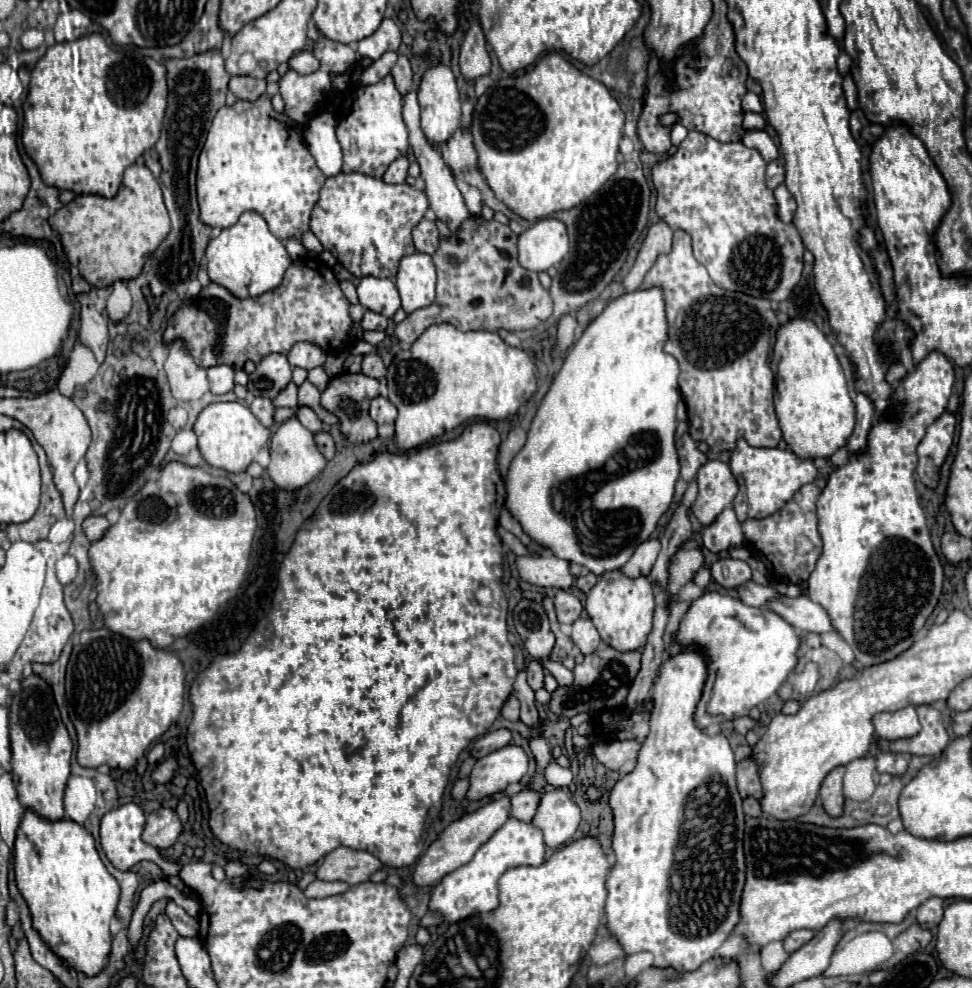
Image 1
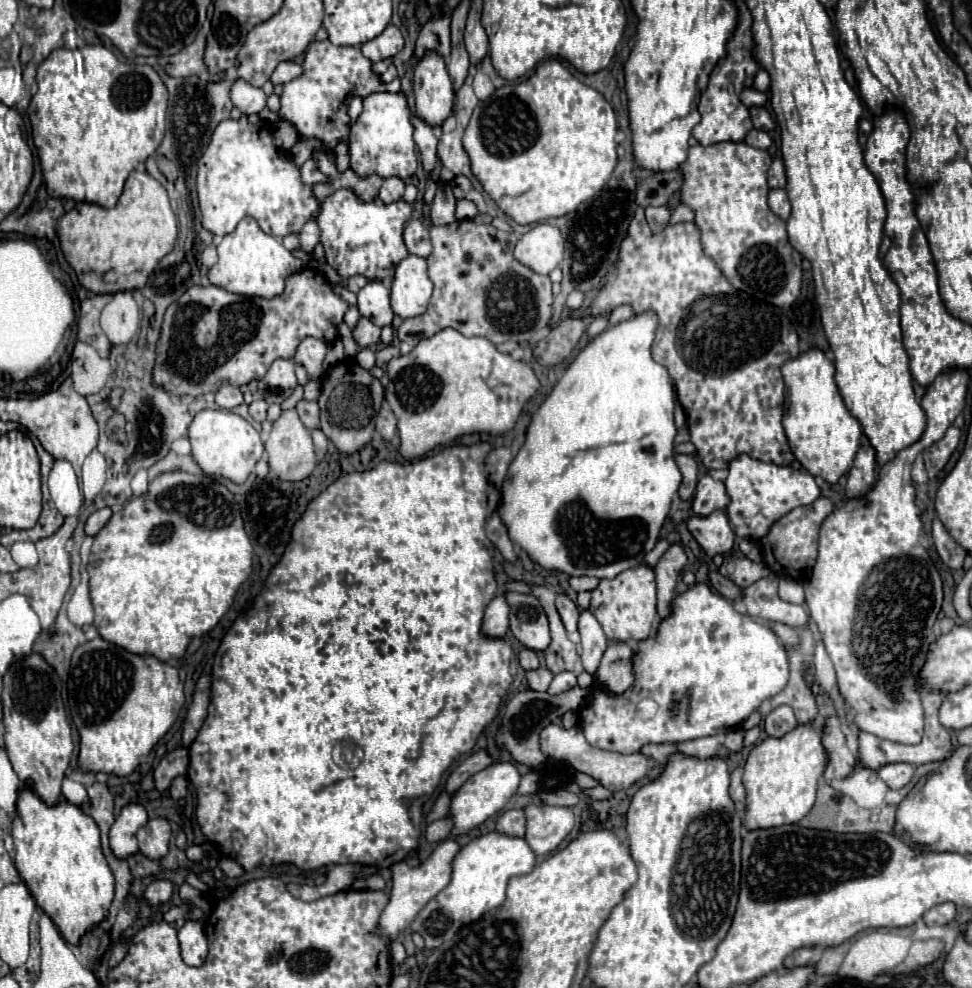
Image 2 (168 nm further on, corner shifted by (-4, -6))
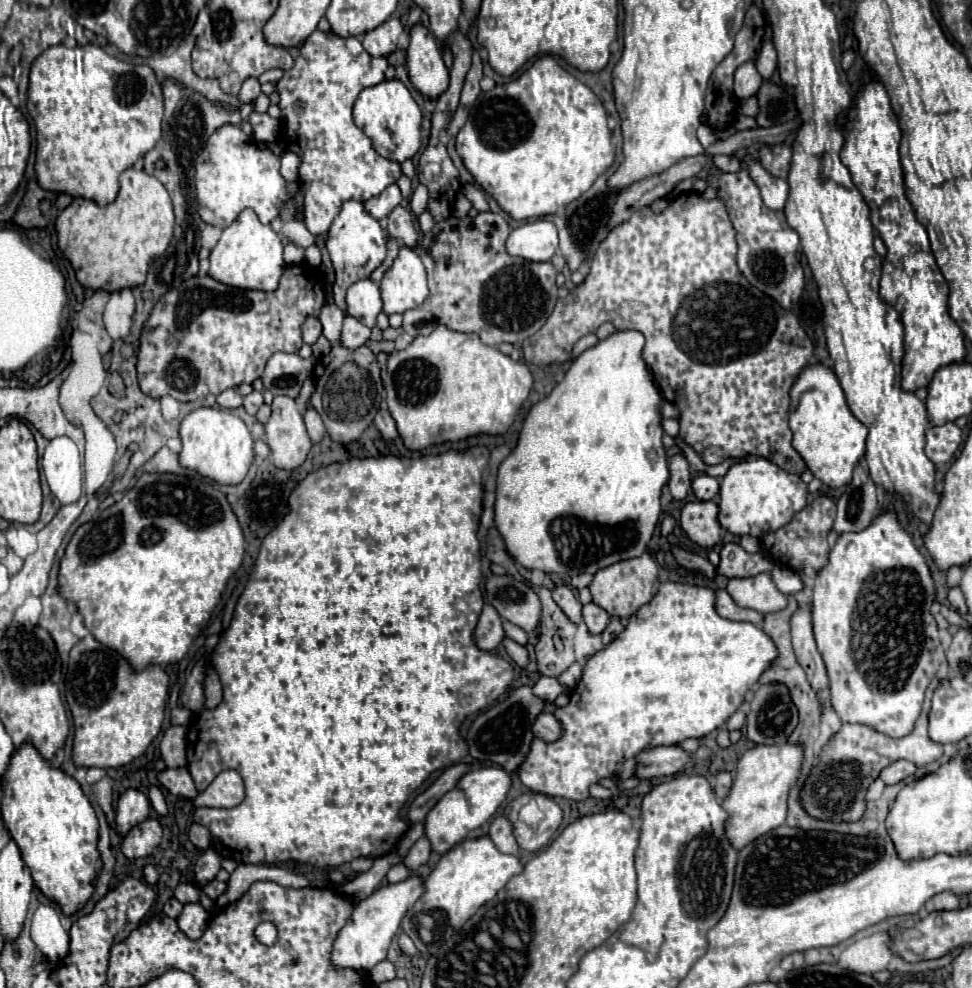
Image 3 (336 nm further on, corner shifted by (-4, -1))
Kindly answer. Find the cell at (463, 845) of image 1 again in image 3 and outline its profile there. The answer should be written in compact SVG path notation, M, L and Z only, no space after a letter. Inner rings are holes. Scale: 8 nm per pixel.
M412 876L406 878L404 882L398 884L388 884L376 892L372 892L368 898L360 900L354 904L354 912L348 918L348 924L338 932L334 946L332 946L332 956L330 964L340 970L340 968L352 968L356 972L368 972L372 966L378 962L386 960L388 946L392 942L392 936L400 928L402 916L414 906L414 902L422 896L424 892L424 882L420 878Z

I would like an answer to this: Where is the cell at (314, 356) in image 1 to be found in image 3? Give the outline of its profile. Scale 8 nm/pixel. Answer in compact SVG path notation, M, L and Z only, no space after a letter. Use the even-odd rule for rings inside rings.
M308 316L308 320L302 324L302 338L306 344L314 344L318 340L318 336L322 334L322 324L318 318Z

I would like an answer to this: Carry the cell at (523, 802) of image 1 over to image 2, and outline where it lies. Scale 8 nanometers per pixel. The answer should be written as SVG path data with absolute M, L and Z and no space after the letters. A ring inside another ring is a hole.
M524 809L504 811L496 821L496 831L522 837L526 833L526 813L524 813Z

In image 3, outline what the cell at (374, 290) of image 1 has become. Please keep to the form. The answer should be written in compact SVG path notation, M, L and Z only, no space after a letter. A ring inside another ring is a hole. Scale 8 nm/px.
M358 280L346 292L346 312L364 326L374 328L376 316L382 312L380 290L372 280Z

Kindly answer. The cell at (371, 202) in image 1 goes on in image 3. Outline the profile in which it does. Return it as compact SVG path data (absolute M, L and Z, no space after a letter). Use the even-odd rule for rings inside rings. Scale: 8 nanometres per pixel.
M346 202L342 206L340 214L334 218L334 222L328 230L326 248L328 248L330 260L332 260L332 266L334 266L334 272L336 272L334 300L344 310L344 314L346 314L344 294L346 294L348 286L354 284L356 280L370 278L370 274L384 262L384 258L386 258L386 240L388 240L388 232L382 230L380 222L376 218L372 218L364 210L364 204L360 204L360 202Z

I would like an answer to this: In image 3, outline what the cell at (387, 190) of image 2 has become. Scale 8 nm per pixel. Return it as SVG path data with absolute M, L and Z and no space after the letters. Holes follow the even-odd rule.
M390 184L382 194L366 200L364 208L368 208L370 216L376 216L376 220L382 220L400 204L400 200L402 200L402 194L398 184Z

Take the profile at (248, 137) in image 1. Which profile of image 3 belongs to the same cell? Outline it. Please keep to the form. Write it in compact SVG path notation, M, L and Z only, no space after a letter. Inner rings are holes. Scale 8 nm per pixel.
M222 126L212 134L195 162L198 214L206 224L228 228L244 208L252 208L262 224L270 224L280 204L288 198L286 180L280 176L280 158L268 146L260 146L238 126Z

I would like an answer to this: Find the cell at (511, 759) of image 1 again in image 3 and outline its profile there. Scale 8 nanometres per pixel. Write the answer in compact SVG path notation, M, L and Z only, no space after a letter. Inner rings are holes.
M488 766L466 772L460 778L460 784L456 784L456 788L448 792L448 796L442 796L436 808L432 808L432 812L428 812L424 820L424 834L430 840L432 850L436 854L446 854L450 848L462 842L472 830L488 822L498 810L498 806L504 802L508 790L510 790L510 774L500 766Z

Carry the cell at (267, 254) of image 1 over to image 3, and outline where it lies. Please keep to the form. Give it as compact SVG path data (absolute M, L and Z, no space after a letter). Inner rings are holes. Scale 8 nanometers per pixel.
M242 210L238 218L222 232L222 238L210 252L208 274L222 284L242 290L276 290L284 270L282 254L284 246L280 236L270 226L264 226L252 210Z

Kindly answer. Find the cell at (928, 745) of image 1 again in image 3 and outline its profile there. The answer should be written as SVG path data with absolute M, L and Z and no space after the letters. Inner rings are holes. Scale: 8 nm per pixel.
M932 678L922 712L914 724L914 730L902 738L890 738L866 724L842 724L836 734L822 746L818 758L820 762L812 766L804 786L800 788L800 804L808 816L828 822L856 822L866 812L866 792L868 786L878 778L878 774L896 760L910 760L916 766L926 766L938 760L944 752L942 744L934 744L928 738L928 708L932 692L938 688L938 678Z

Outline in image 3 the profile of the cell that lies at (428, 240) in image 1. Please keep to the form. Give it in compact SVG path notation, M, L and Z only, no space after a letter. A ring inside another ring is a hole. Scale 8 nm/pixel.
M396 206L390 212L388 232L390 232L392 238L396 238L398 242L402 242L408 248L416 248L416 244L418 244L418 230L412 222L412 214L402 206Z

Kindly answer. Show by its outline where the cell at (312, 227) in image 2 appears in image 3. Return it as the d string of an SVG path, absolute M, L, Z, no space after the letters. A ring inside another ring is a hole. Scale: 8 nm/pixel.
M314 30L302 44L300 56L296 58L294 66L284 72L284 76L276 82L276 90L280 94L280 110L284 120L284 134L286 146L290 152L300 156L300 172L298 172L298 186L304 192L304 222L306 228L318 236L326 234L336 212L340 212L346 200L366 202L372 196L378 196L386 186L394 184L400 176L400 164L382 158L374 152L372 142L368 136L354 124L352 120L352 106L358 94L368 88L376 86L384 80L384 72L388 68L386 58L374 58L364 48L362 42L354 36L340 38L334 32L320 32Z

